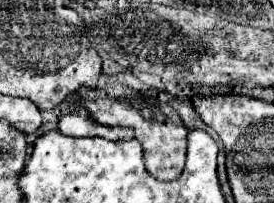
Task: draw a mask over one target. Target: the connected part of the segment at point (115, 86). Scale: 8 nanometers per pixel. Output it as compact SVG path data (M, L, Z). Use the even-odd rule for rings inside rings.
M119 81L105 83L103 87L81 87L75 93L75 101L87 109L91 119L101 121L101 125L133 127L135 129L135 139L145 145L145 161L149 163L147 171L155 179L159 179L159 181L173 181L173 179L177 179L181 175L183 165L185 165L185 151L187 151L187 133L189 133L189 129L185 127L185 123L181 121L179 113L171 105L161 103L155 97L147 97L147 95L143 95L139 91L133 91L131 87L127 87L127 85L119 83Z

